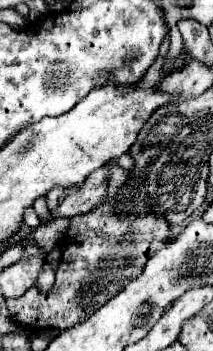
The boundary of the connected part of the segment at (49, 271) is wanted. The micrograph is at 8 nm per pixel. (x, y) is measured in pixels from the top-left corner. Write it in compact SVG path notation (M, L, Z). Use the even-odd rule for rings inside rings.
M44 263L42 271L38 275L38 287L40 287L40 291L48 291L54 285L54 273L56 271L48 263Z

